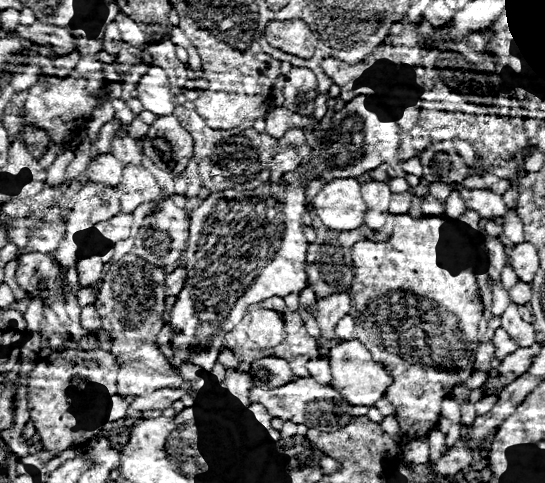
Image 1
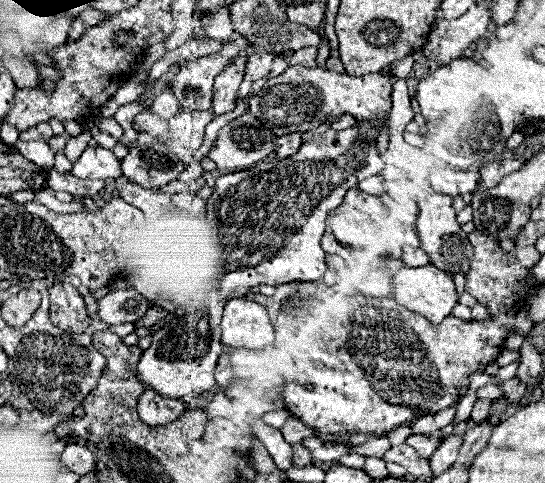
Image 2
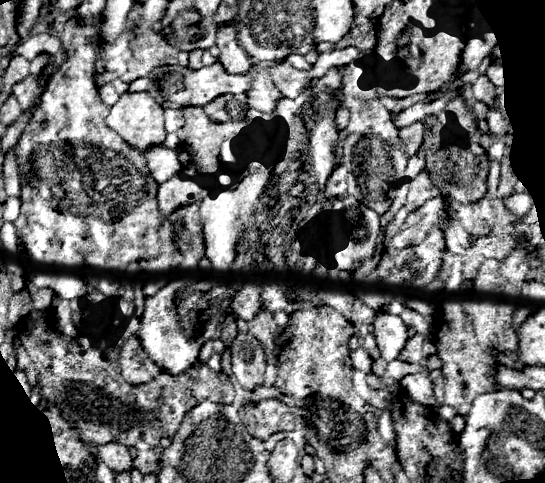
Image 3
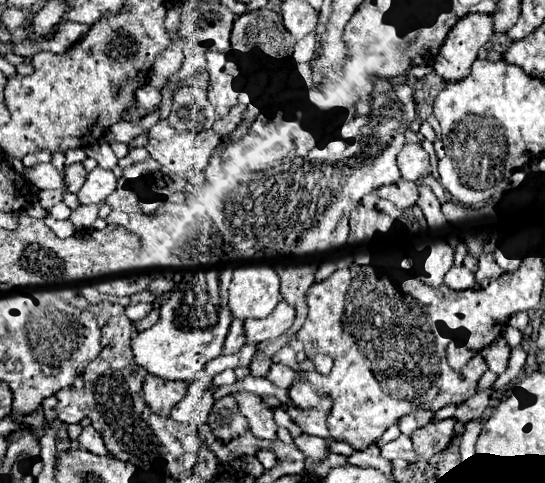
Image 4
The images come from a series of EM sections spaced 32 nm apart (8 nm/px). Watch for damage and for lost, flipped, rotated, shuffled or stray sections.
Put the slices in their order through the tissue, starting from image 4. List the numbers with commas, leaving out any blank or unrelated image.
4, 3, 2, 1

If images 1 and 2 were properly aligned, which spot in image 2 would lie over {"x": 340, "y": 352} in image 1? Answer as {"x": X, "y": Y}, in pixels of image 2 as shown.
{"x": 398, "y": 280}

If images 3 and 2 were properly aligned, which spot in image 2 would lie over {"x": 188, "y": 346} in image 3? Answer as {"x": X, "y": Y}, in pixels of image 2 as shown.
{"x": 154, "y": 358}

